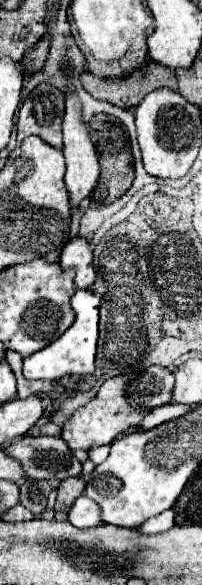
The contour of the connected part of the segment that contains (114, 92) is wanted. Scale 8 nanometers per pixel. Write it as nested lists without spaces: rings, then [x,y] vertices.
[[[146,60],[146,66],[142,70],[136,70],[126,78],[100,80],[100,78],[92,76],[90,72],[82,72],[80,82],[86,88],[86,92],[92,94],[92,98],[130,110],[130,108],[138,106],[146,94],[150,94],[158,88],[172,90],[174,76],[176,76],[174,70],[162,68],[160,64]]]

